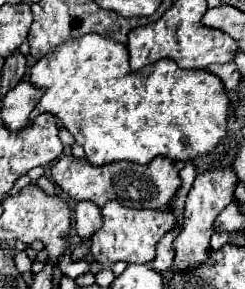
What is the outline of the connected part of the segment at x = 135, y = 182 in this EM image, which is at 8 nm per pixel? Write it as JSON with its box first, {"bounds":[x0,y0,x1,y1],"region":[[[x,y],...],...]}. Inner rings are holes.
{"bounds":[52,155,180,209],"region":[[[64,155],[52,167],[52,179],[60,185],[72,199],[76,201],[94,201],[98,207],[104,207],[108,201],[116,199],[126,207],[138,209],[164,209],[172,207],[172,199],[176,189],[180,187],[180,177],[174,163],[166,157],[154,157],[154,161],[146,165],[116,161],[110,165],[90,165],[86,157]]]}

